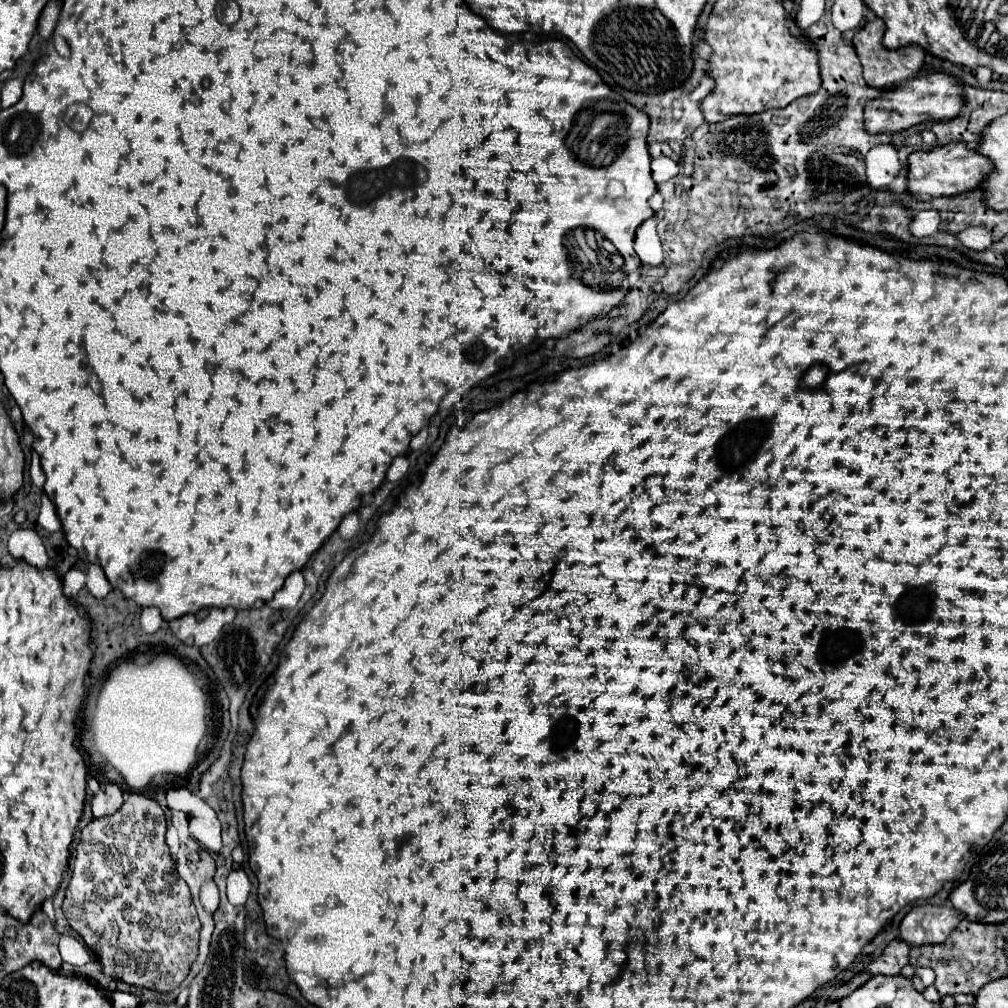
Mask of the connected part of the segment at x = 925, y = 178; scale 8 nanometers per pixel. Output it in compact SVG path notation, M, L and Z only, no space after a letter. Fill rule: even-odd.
M948 143L944 147L920 149L908 157L908 191L920 199L930 201L934 197L952 197L972 191L982 185L984 177L990 173L992 165L976 151L970 151L964 143Z

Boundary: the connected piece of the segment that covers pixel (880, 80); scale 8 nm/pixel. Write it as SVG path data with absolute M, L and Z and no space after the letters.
M874 19L870 23L866 23L860 31L856 31L854 35L854 47L856 47L856 55L860 57L860 65L864 71L864 81L870 87L876 89L886 89L890 85L902 83L906 79L910 79L912 75L916 75L924 63L924 49L918 45L908 45L904 49L894 49L888 51L882 47L882 35L884 35L884 21L882 19Z

